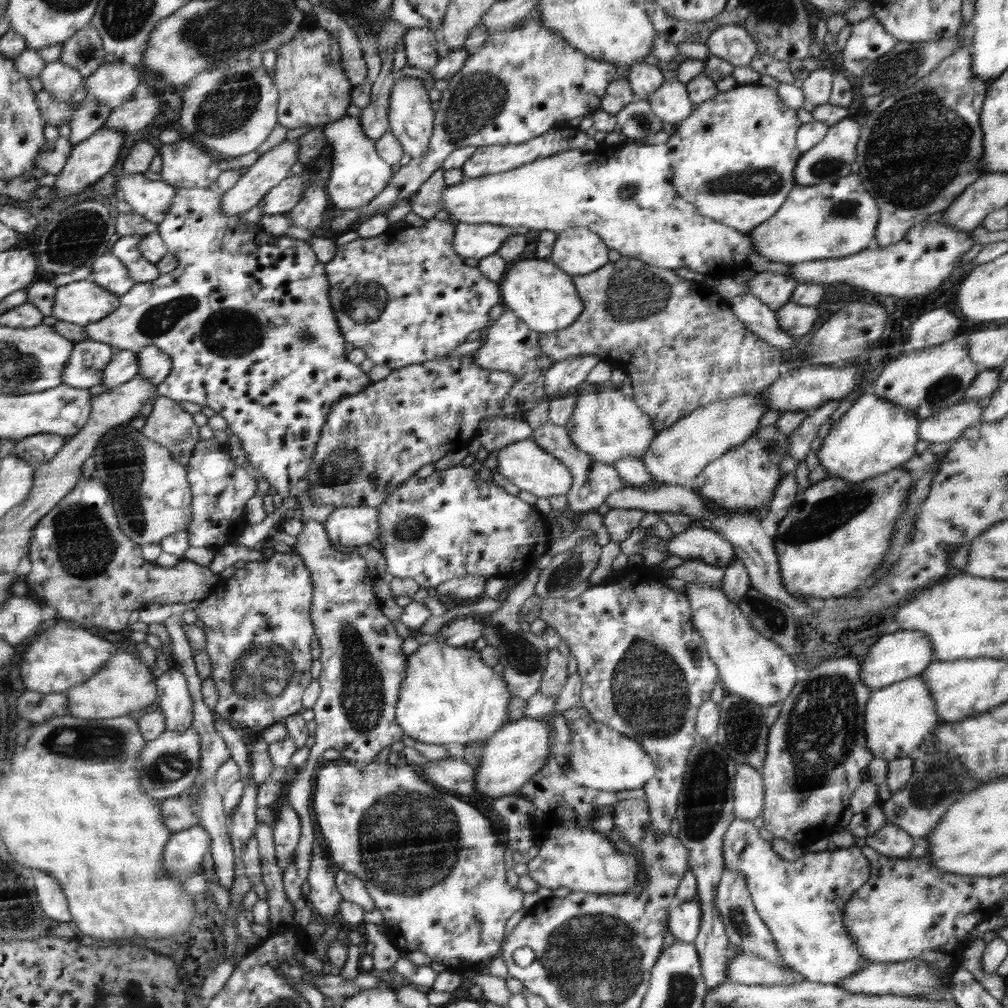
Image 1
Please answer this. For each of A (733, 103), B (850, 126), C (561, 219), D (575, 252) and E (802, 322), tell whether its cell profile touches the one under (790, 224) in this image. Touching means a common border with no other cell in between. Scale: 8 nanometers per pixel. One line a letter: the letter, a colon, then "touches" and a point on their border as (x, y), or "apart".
A: touches (775, 212)
B: touches (822, 181)
C: touches (752, 242)
D: apart
E: apart

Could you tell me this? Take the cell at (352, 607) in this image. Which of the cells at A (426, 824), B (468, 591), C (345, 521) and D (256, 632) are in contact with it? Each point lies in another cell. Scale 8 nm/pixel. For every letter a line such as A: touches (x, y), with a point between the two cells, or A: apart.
A: touches (355, 764)
B: apart
C: touches (326, 532)
D: touches (305, 565)

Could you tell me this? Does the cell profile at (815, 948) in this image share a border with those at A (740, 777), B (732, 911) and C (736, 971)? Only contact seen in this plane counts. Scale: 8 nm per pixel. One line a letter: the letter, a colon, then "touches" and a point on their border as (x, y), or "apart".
A: touches (743, 819)
B: touches (759, 916)
C: touches (799, 972)

